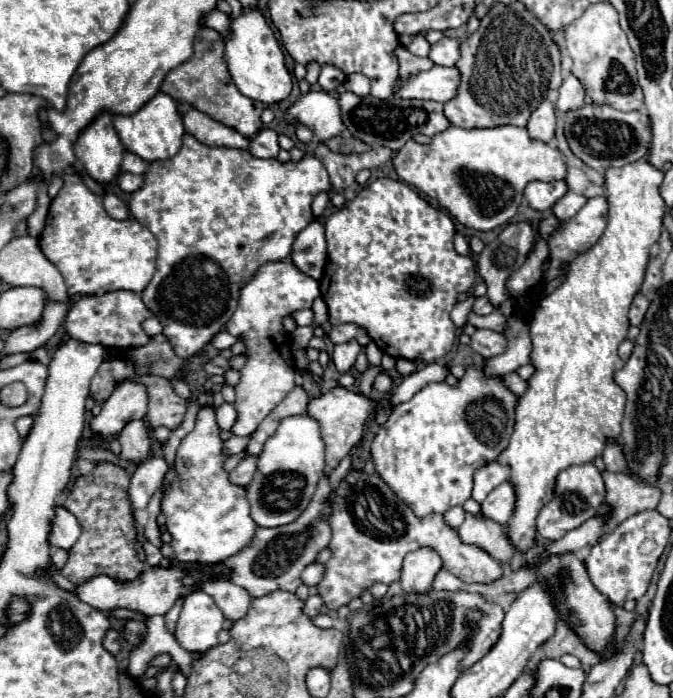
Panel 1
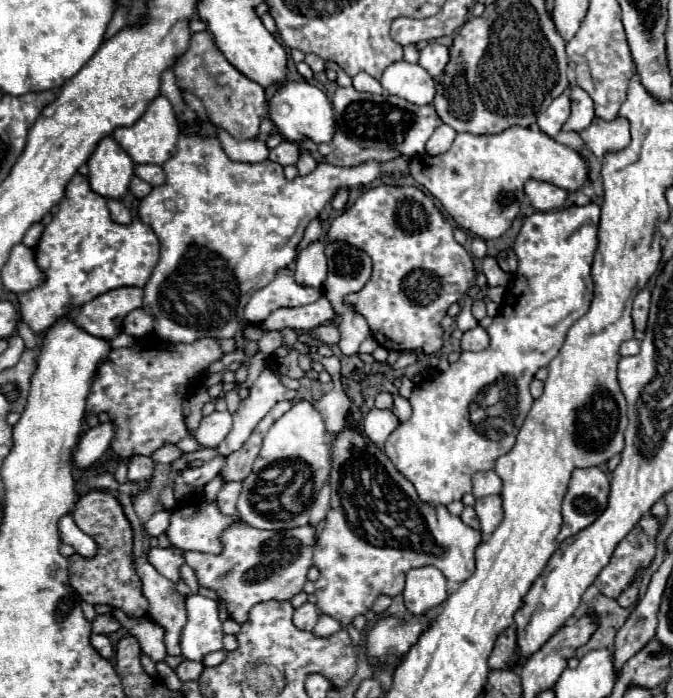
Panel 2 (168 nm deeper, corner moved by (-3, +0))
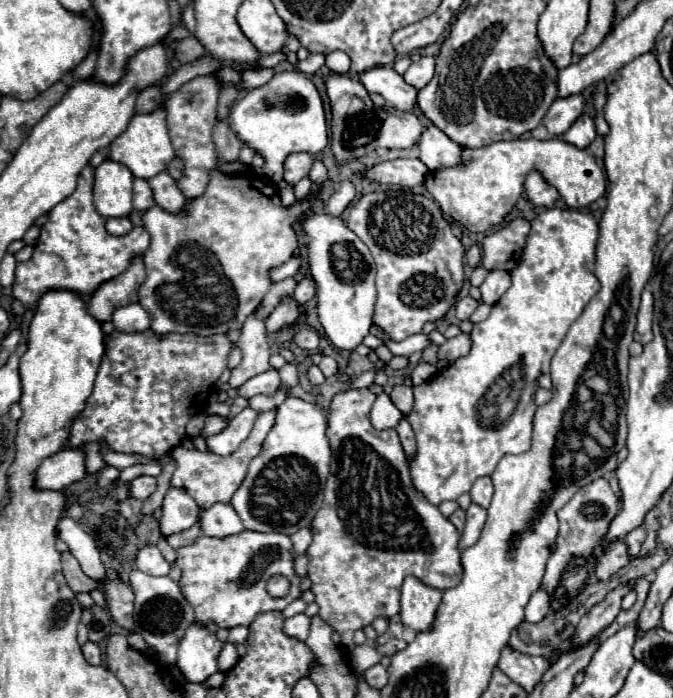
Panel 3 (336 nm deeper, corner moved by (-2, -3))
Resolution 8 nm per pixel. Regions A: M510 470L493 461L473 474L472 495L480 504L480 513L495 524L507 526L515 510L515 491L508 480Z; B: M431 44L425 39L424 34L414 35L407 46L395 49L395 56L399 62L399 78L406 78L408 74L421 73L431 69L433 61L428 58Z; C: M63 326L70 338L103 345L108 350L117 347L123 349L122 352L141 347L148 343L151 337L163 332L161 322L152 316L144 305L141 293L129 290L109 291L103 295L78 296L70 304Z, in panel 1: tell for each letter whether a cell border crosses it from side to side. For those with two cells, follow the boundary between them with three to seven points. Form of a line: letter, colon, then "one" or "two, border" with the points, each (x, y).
A: two, border (507, 480), (499, 484), (479, 503)
B: two, border (403, 47), (417, 56), (427, 57)
C: two, border (151, 316), (141, 324), (141, 328), (150, 337)

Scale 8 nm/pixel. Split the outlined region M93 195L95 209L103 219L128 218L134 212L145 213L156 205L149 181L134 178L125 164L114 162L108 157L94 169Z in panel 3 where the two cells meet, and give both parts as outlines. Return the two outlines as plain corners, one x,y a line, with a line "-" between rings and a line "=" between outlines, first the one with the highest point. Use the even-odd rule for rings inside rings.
108,157
94,169
94,205
103,219
134,214
133,185
134,176
129,168
=
134,178
132,206
134,212
148,211
155,206
155,197
149,181
141,178

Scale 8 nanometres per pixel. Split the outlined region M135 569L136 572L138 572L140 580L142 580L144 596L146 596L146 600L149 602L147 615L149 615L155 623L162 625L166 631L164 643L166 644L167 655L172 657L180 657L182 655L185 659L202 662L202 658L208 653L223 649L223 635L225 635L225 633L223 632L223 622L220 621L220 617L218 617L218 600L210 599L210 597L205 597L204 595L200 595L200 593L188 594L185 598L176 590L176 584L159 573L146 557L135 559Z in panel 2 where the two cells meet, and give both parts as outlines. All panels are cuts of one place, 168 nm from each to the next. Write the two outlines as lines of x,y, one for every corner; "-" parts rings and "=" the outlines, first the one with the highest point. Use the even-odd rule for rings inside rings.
146,557
135,559
135,569
142,580
142,591
149,602
147,615
166,631
164,643
167,655
182,655
179,640
187,614
185,597
178,593
176,584
156,570
=
196,594
185,598
187,621
179,640
185,659
201,661
208,653
223,649
223,622
220,621
218,600

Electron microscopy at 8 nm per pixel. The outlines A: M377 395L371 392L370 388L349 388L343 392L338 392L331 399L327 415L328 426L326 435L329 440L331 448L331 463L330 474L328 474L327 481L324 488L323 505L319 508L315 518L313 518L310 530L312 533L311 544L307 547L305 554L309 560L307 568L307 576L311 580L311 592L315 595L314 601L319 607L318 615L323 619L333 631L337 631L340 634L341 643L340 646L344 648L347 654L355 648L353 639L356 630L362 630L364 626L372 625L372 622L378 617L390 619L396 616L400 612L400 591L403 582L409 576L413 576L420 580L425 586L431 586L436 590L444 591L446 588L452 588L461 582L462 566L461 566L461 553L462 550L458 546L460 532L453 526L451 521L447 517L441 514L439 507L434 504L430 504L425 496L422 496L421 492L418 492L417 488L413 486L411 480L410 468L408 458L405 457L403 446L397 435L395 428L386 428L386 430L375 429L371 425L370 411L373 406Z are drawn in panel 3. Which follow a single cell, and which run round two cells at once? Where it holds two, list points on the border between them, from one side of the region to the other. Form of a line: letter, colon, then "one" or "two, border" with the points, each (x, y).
A: one

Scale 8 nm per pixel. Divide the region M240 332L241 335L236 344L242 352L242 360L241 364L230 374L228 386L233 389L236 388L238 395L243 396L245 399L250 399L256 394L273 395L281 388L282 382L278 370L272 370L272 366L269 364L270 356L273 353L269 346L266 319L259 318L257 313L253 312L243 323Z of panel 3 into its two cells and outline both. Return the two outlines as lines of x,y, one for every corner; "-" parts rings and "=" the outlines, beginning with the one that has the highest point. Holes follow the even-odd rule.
253,312
243,323
240,332
236,344
242,352
242,360
230,374
228,381
228,386
233,389
238,389
257,374
272,370
269,360
273,353
269,346
266,319
259,318
257,313
=
270,370
247,380
237,389
237,393
245,399
250,399
256,394
273,395
281,388
281,385
282,382
278,370

